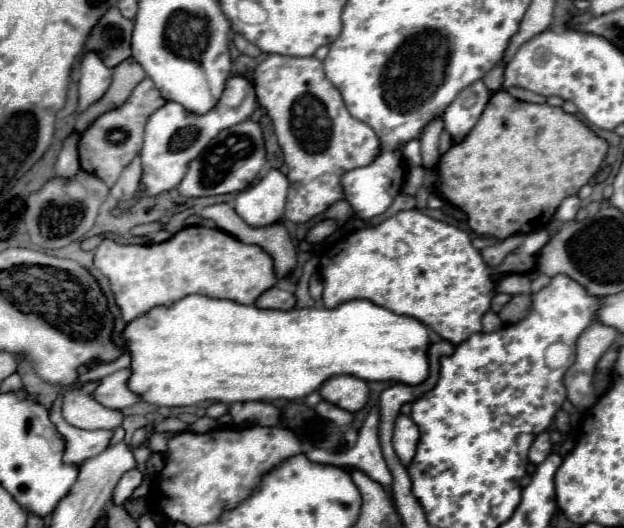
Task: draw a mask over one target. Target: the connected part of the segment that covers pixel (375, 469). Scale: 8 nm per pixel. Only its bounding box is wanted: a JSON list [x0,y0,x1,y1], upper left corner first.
[306,407,390,487]

